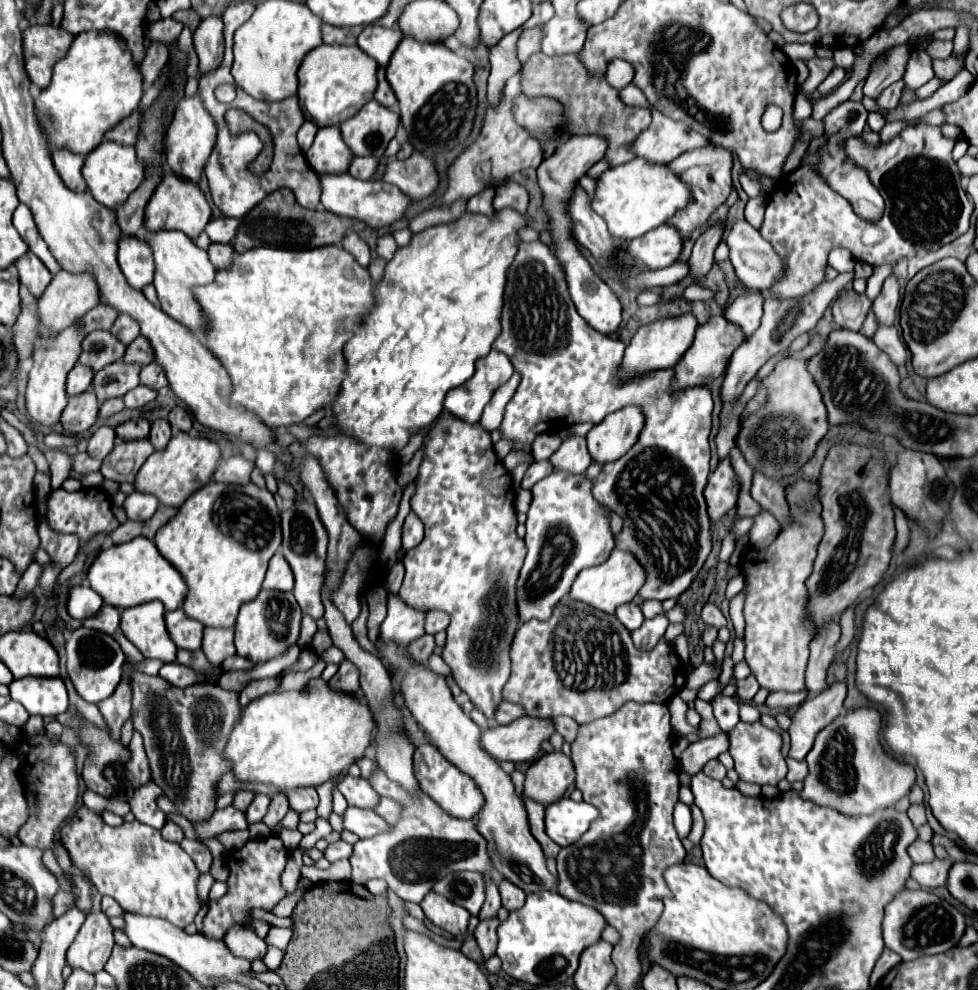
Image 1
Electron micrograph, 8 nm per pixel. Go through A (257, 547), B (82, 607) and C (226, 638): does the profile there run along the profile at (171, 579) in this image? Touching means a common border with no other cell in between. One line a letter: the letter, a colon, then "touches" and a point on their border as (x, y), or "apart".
A: touches (173, 567)
B: touches (96, 591)
C: apart

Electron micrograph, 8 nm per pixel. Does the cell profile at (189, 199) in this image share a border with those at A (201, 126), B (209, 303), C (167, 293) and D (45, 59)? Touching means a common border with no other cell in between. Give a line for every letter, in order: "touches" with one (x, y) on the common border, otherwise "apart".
A: touches (181, 175)
B: apart
C: touches (170, 229)
D: apart

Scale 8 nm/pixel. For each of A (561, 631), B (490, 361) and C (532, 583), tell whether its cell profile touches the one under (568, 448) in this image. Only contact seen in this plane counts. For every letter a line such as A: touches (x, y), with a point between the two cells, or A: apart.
A: apart
B: apart
C: touches (567, 474)

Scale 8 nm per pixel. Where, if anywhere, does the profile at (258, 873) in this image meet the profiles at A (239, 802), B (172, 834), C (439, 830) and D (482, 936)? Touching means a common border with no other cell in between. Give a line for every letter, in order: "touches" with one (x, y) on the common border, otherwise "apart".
A: apart
B: apart
C: apart
D: apart

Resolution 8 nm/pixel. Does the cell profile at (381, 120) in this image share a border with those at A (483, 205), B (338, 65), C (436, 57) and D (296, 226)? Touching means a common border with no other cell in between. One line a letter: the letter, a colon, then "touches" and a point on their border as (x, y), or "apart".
A: apart
B: touches (357, 112)
C: touches (399, 115)
D: apart

